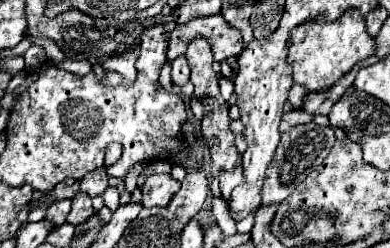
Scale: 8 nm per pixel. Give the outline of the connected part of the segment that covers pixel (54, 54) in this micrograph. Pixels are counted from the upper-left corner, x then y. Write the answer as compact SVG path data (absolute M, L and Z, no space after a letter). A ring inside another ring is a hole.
M29 37L29 39L33 39L33 43L37 43L37 45L41 45L41 47L45 49L45 53L47 53L47 59L49 59L49 61L59 63L59 61L63 61L63 59L65 59L63 51L55 45L55 41L45 39L45 37Z

